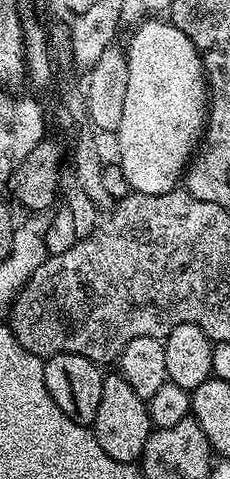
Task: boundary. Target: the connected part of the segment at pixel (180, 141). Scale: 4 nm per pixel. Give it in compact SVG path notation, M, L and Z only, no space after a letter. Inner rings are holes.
M144 21L126 46L130 81L122 125L114 132L120 146L118 164L132 191L157 195L177 190L201 142L210 106L210 92L194 41L170 21Z

